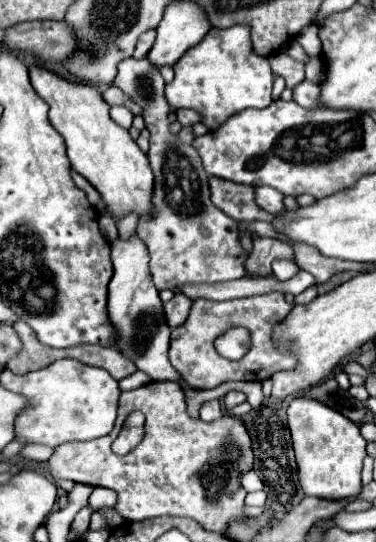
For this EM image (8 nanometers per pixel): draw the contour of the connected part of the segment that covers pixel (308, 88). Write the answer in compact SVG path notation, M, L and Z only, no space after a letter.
M308 80L294 88L294 102L302 108L318 108L320 106L320 88Z

